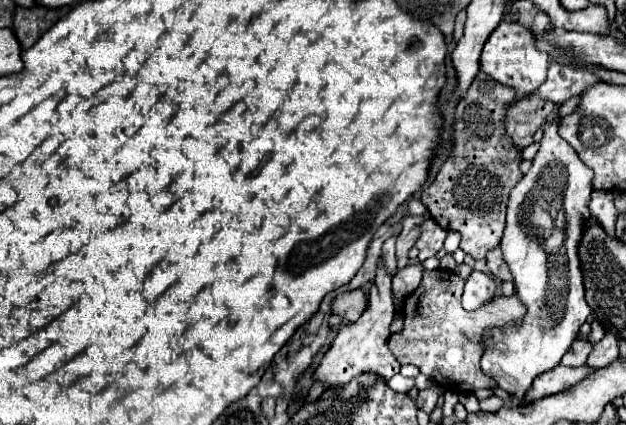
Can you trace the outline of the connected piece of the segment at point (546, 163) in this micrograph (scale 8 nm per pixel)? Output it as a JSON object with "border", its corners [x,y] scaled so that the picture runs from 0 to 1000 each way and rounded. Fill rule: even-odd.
{"border":[[[887,280],[887,289],[871,294],[864,346],[848,398],[813,454],[810,529],[797,576],[819,647],[826,699],[842,727],[842,746],[835,746],[835,765],[784,774],[784,784],[772,793],[768,873],[823,939],[848,915],[861,878],[880,873],[896,854],[925,769],[944,736],[935,713],[922,572],[931,520],[941,511],[938,482],[947,449],[947,407],[931,388],[919,351],[893,322],[890,289]]]}

